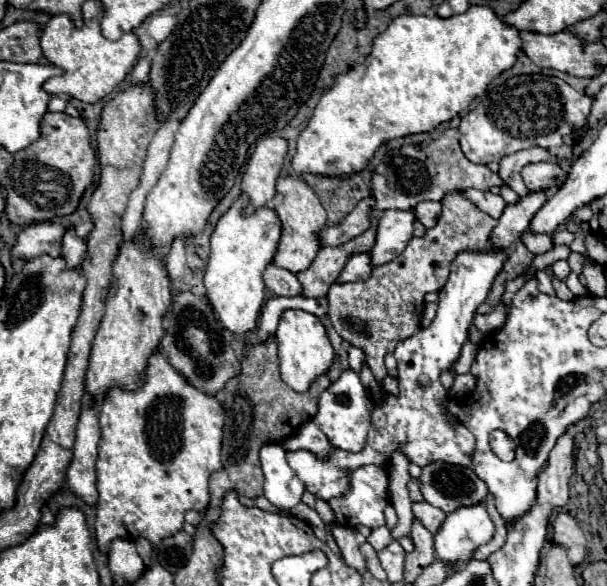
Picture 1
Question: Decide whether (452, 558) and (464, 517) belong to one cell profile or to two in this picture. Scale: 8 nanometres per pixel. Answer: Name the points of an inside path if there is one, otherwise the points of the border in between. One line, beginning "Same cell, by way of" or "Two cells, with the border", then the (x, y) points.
Same cell, by way of (452, 555)

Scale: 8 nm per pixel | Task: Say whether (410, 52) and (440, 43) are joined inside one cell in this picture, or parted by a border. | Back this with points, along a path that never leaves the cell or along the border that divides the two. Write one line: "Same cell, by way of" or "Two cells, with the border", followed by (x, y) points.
Same cell, by way of (423, 52)

